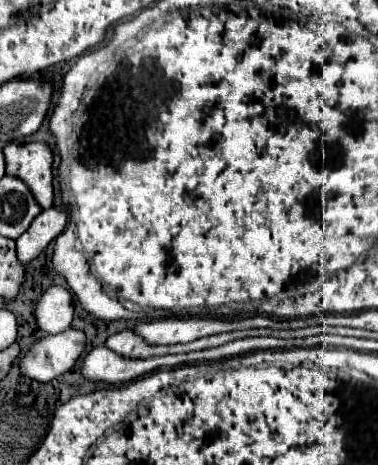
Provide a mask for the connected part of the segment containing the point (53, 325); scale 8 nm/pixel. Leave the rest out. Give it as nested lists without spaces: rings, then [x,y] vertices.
[[[49,287],[35,305],[37,327],[45,333],[61,333],[71,325],[73,297],[65,287]]]

